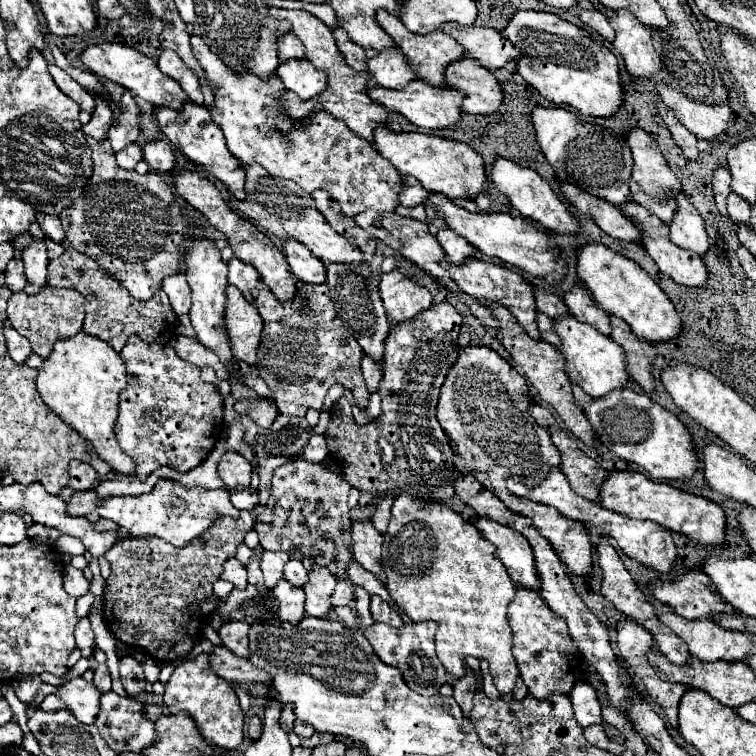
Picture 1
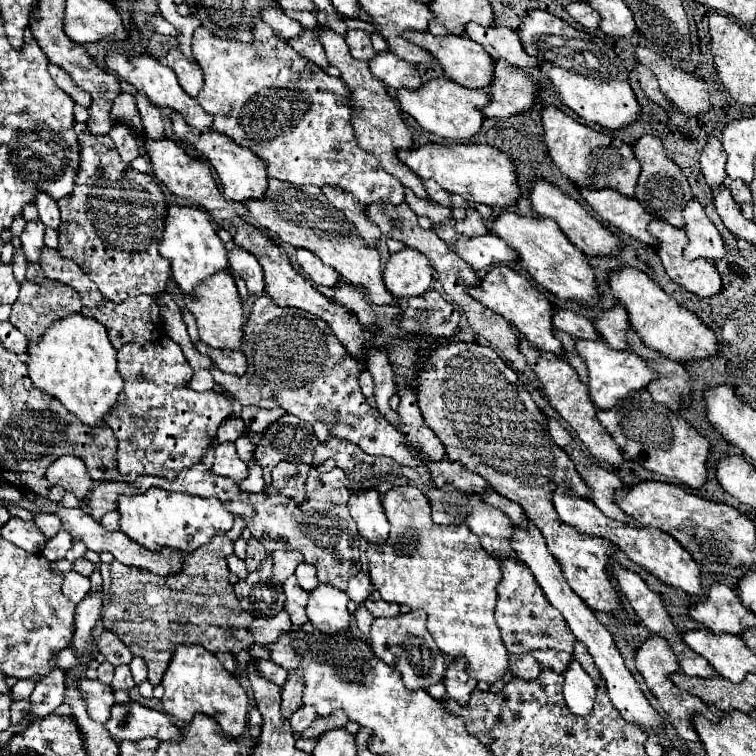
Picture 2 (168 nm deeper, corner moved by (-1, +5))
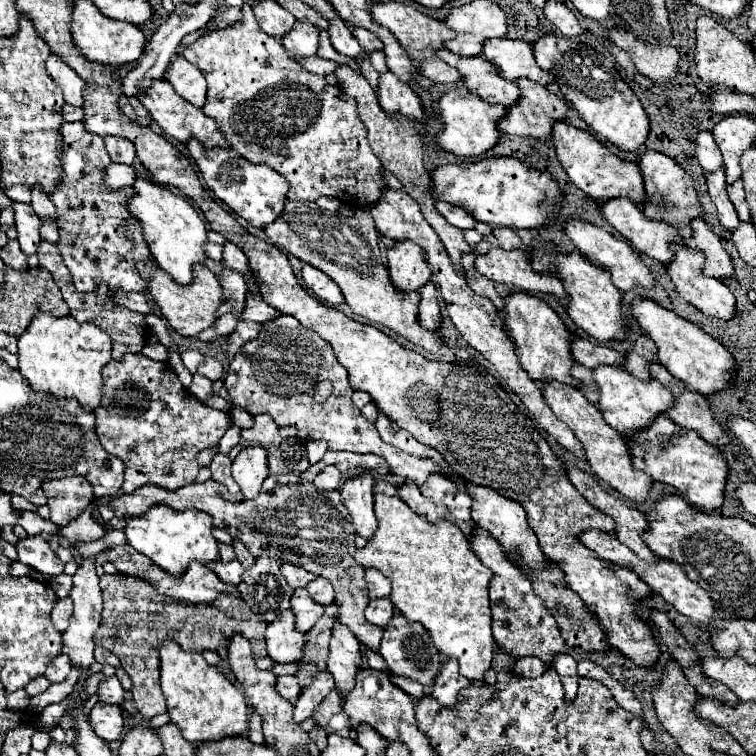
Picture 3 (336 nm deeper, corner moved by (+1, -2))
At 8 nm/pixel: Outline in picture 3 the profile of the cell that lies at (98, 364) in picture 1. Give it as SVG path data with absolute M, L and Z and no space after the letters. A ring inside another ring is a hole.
M37 313L19 337L19 371L33 391L57 397L75 397L87 411L101 401L101 369L111 361L111 337L93 323L77 323L71 315L53 317Z

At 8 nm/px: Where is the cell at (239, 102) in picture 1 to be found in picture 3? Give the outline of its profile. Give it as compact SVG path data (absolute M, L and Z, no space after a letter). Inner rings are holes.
M245 5L241 11L243 21L239 25L217 29L183 49L183 57L205 75L209 85L203 111L217 121L233 151L251 163L269 165L289 181L289 199L317 201L323 195L331 195L349 207L371 207L385 187L383 165L367 143L367 129L357 117L355 99L343 93L341 87L329 85L325 77L305 71L295 59L287 57L281 41L259 27L251 5Z

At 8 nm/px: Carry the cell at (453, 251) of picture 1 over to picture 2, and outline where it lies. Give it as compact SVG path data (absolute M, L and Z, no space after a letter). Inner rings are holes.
M461 234L453 242L451 250L459 254L473 270L481 270L491 264L511 264L513 260L517 260L515 252L501 238L493 234L471 236L471 238Z

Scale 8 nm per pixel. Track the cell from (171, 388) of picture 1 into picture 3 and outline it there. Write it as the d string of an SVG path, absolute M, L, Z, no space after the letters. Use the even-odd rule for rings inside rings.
M127 353L119 361L109 361L103 371L103 397L101 409L103 413L95 413L97 417L97 437L105 451L119 457L125 463L125 481L123 491L131 493L143 485L157 485L167 491L177 491L179 487L193 483L199 471L195 455L219 443L225 431L231 425L231 419L225 411L217 411L195 399L177 379L173 369L167 363L151 361L141 353Z

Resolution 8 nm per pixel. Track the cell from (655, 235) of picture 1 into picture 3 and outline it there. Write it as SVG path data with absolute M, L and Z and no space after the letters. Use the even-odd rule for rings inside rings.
M673 245L671 247L675 251L673 261L667 265L669 275L679 291L679 295L691 303L693 307L697 307L701 313L705 313L707 317L715 317L715 319L731 319L735 315L735 297L733 293L719 281L713 277L705 277L703 275L703 263L705 263L705 255L699 249L691 249L687 245Z

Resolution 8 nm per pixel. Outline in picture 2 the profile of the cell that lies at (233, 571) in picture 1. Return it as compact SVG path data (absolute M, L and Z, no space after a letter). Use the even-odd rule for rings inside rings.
M231 554L231 556L227 558L227 566L229 566L229 570L231 570L233 574L237 574L239 578L245 578L245 576L247 576L247 570L245 570L245 562L243 562L241 558L237 558L235 554Z

